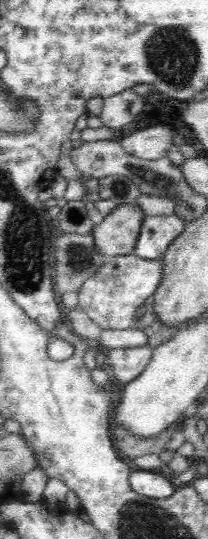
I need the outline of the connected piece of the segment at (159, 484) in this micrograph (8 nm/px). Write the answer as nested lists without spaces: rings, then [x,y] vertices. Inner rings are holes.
[[[133,469],[129,482],[133,492],[149,497],[153,501],[169,499],[176,491],[169,479],[147,470]]]

